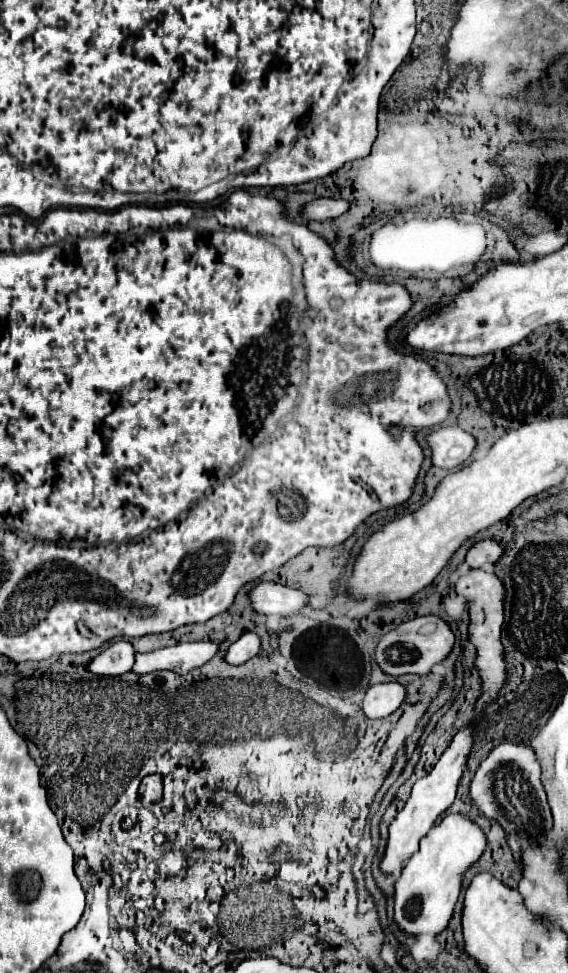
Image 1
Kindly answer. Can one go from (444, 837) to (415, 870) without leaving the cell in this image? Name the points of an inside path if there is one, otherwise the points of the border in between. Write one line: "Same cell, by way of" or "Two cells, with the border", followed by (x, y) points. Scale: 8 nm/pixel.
Same cell, by way of (432, 857)

